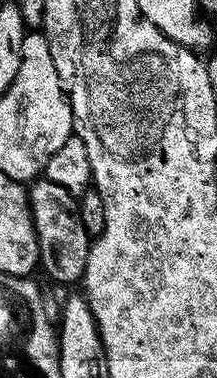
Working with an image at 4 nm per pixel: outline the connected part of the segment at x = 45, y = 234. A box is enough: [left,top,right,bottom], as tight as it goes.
[27,178,91,286]

